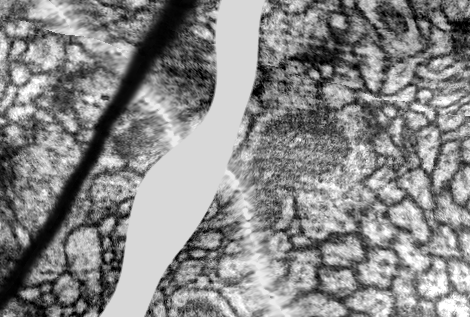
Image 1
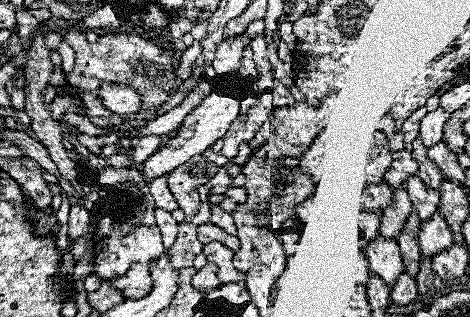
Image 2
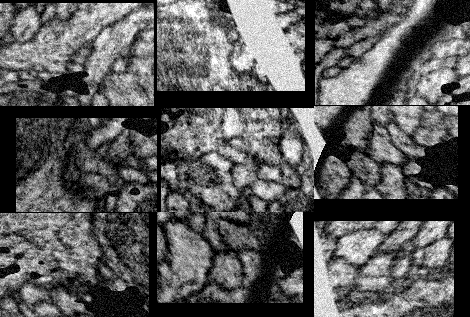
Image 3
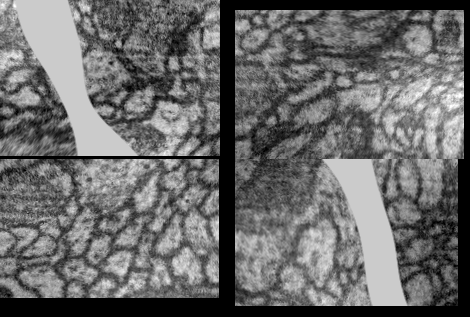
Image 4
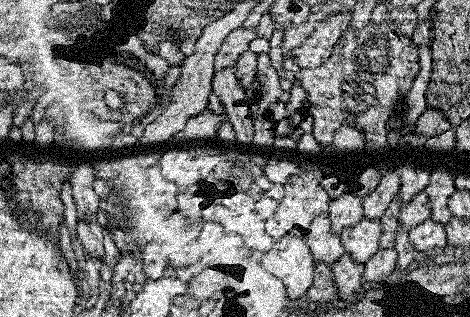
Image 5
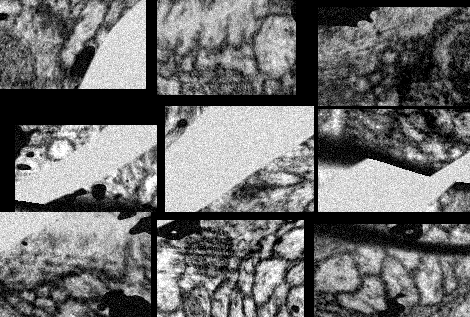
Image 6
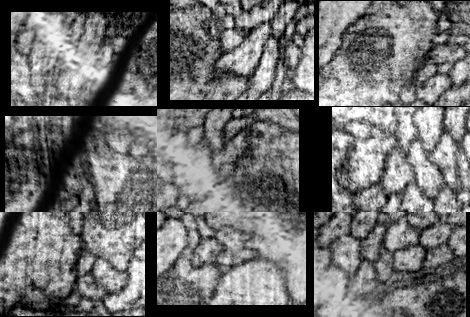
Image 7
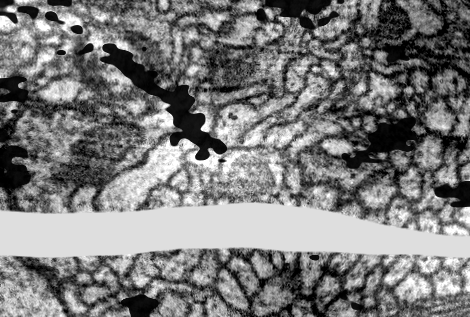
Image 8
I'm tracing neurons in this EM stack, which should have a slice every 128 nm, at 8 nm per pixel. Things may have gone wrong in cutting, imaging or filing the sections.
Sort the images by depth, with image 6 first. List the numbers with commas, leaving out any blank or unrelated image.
6, 3, 7, 2, 5, 8, 4, 1

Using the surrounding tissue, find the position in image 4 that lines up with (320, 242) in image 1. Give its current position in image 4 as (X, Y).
(88, 228)

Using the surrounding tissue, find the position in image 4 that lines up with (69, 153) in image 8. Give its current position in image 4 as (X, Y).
(265, 167)

